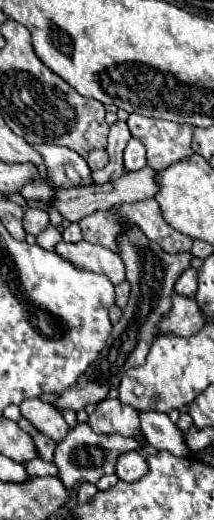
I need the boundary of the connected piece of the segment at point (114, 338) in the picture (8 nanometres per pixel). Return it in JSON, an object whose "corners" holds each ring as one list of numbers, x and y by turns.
{"corners":[[140,229,126,231,126,237,122,237,120,257,126,265,126,279,132,285,128,305,124,309,122,319,114,325,112,335,102,353,98,355,98,359,78,377,78,381,72,387,58,393,58,397,52,401,52,407,60,413,64,411,76,413,80,409,86,409,86,405,100,403,108,395,108,391,118,385,126,369,142,365,146,353,150,351,150,329,154,329,154,317,158,317,162,309,170,309,170,295,174,291,174,283,180,277,180,273,190,267,190,261,194,259,192,253,176,253,176,255,164,253]]}

